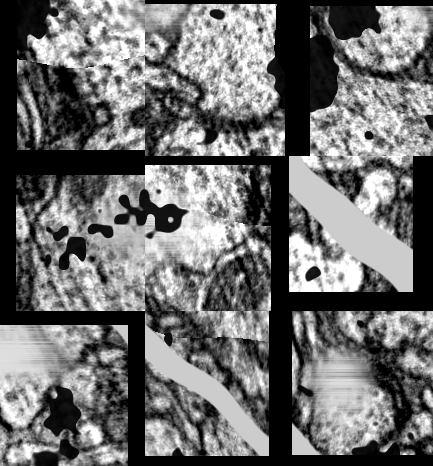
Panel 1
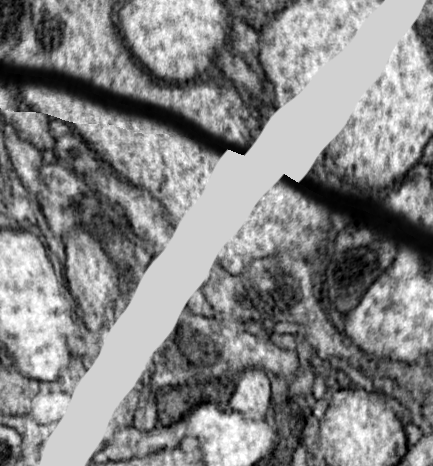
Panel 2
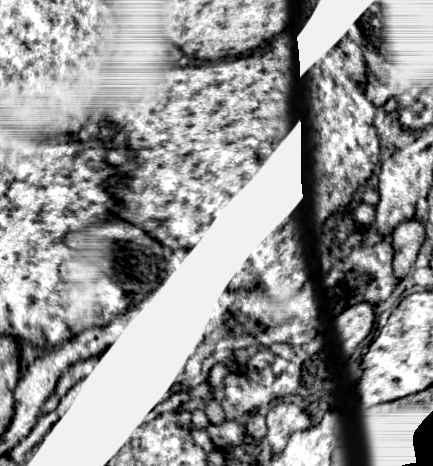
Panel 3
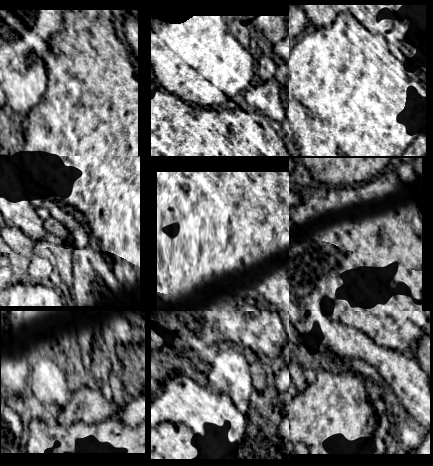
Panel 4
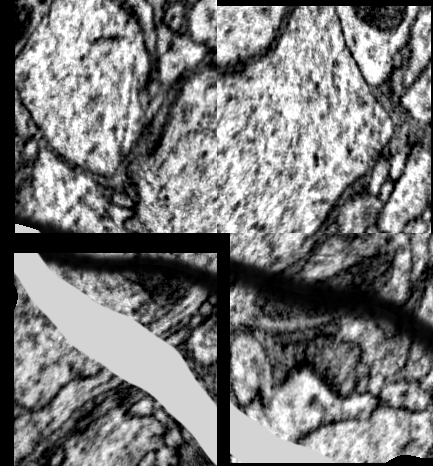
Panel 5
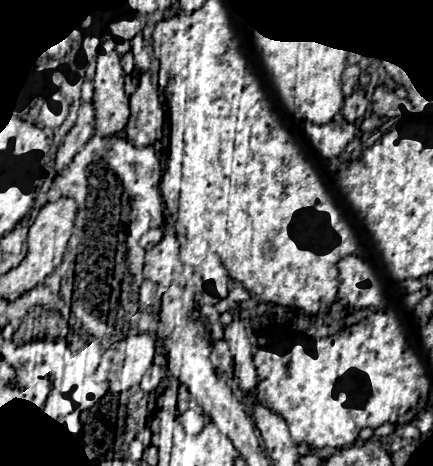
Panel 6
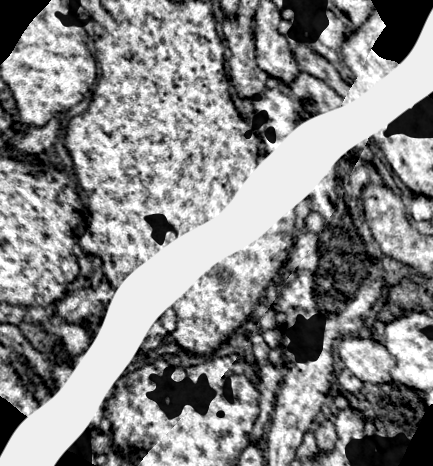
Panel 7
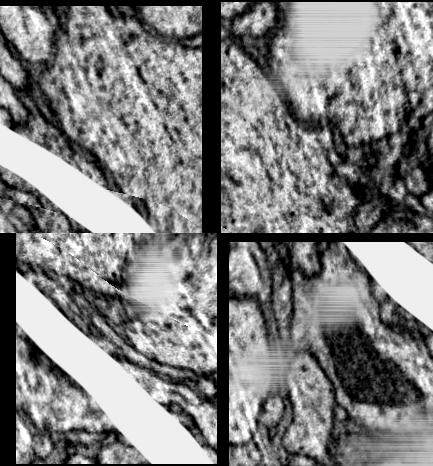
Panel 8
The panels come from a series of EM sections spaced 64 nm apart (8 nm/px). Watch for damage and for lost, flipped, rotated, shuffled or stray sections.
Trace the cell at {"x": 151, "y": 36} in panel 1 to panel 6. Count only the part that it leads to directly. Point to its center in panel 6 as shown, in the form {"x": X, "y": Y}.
{"x": 356, "y": 106}

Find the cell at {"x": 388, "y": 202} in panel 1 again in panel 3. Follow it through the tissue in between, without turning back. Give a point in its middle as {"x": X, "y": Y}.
{"x": 284, "y": 421}

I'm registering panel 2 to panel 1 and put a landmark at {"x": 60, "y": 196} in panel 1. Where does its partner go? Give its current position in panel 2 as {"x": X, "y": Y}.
{"x": 21, "y": 40}

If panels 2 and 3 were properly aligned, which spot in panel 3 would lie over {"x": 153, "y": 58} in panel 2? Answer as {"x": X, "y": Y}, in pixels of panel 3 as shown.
{"x": 255, "y": 36}

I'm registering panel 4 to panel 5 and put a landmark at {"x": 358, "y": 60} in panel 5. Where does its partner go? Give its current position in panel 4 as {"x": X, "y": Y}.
{"x": 40, "y": 82}

